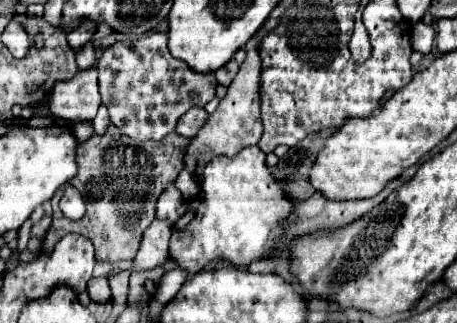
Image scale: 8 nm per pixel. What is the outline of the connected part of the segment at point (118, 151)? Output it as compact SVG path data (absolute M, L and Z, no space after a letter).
M114 125L108 127L106 135L92 135L86 143L80 143L76 147L78 173L70 179L70 185L82 193L86 201L86 215L80 221L66 219L58 207L62 195L62 191L58 191L52 197L54 221L44 237L42 251L48 255L66 233L80 233L92 241L96 249L96 261L134 259L146 227L156 217L158 197L170 183L174 183L174 177L178 177L184 167L182 155L188 143L190 139L170 133L158 143L150 141L132 145L132 141L126 139L126 135L122 135Z

